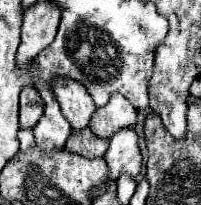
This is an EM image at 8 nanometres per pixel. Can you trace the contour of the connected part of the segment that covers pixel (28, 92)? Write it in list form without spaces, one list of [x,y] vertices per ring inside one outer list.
[[[24,87],[20,93],[20,129],[34,129],[44,115],[44,101],[34,87]]]

